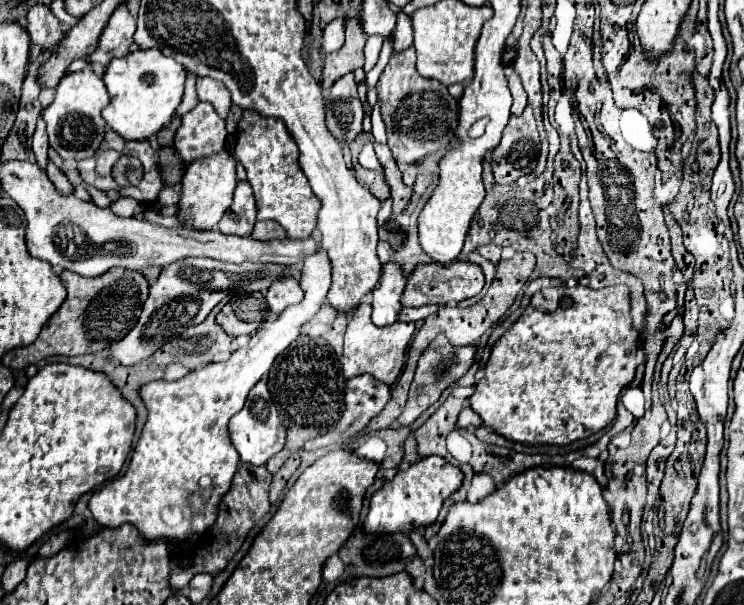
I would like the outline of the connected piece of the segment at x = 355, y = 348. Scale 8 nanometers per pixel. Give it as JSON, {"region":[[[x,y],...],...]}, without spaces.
{"region":[[[364,300],[352,314],[350,322],[348,322],[348,330],[344,336],[344,354],[342,354],[342,370],[344,370],[344,378],[354,378],[360,374],[372,374],[376,380],[386,382],[388,386],[394,384],[394,380],[398,378],[402,366],[404,366],[404,358],[406,358],[406,348],[412,340],[414,334],[414,324],[412,322],[394,322],[392,326],[386,328],[378,328],[372,324],[370,320],[370,302]]]}

